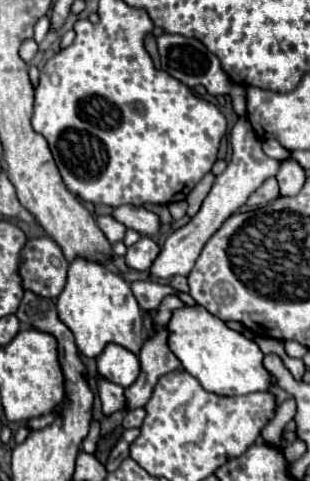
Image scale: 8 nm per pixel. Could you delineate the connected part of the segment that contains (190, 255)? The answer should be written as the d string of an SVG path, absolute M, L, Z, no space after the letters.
M240 118L236 122L236 126L232 128L230 142L232 142L232 160L228 162L228 168L220 176L216 176L216 180L214 180L208 196L204 198L204 202L202 202L200 210L196 212L196 216L192 216L186 226L178 228L176 232L172 232L166 238L160 254L156 256L156 260L152 262L152 266L148 270L148 276L150 278L156 278L156 280L164 278L164 280L168 280L168 278L172 278L176 274L188 276L190 270L192 270L192 266L194 266L194 262L196 262L196 258L198 258L198 254L200 254L200 250L204 248L206 240L222 226L222 222L228 216L232 216L238 208L242 208L246 204L248 196L258 186L262 186L264 180L268 180L270 176L276 176L278 174L282 162L280 160L274 160L274 158L270 158L270 156L266 156L262 152L260 140L254 134L254 130L252 130L252 126L248 124L246 118Z

